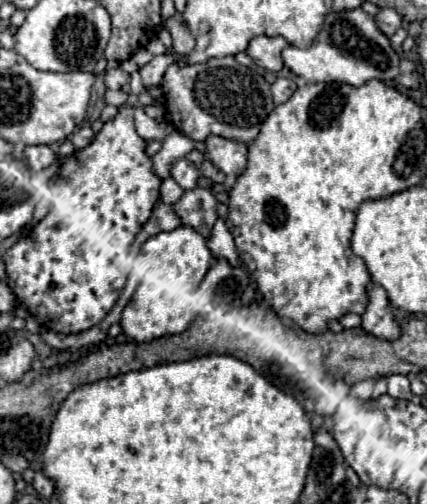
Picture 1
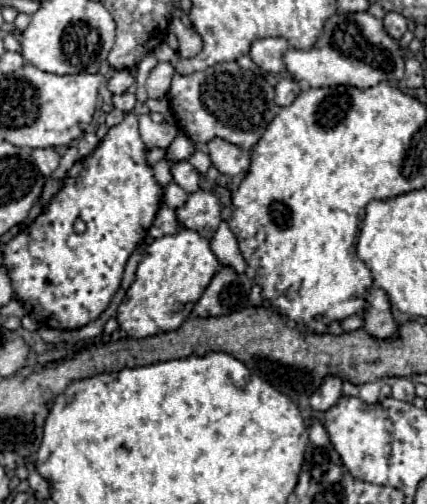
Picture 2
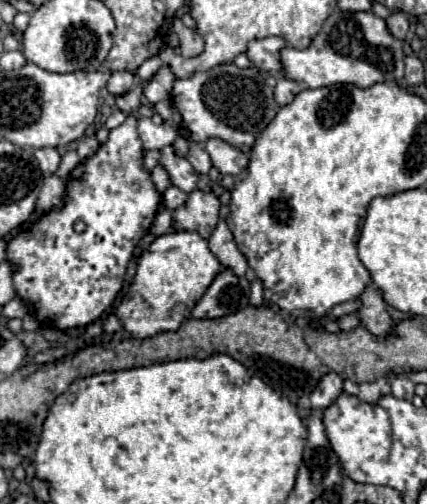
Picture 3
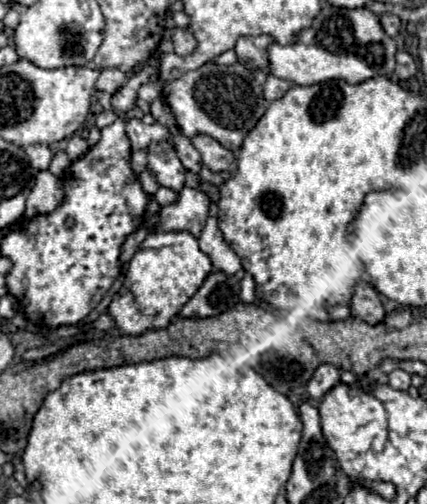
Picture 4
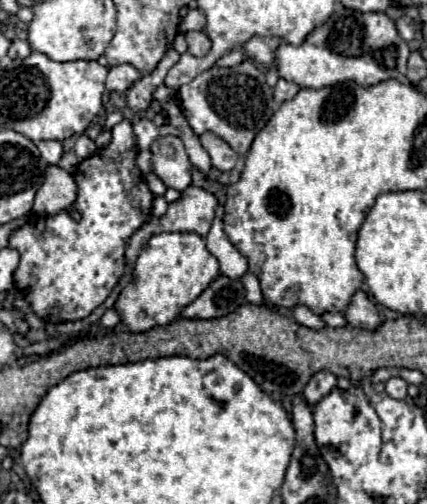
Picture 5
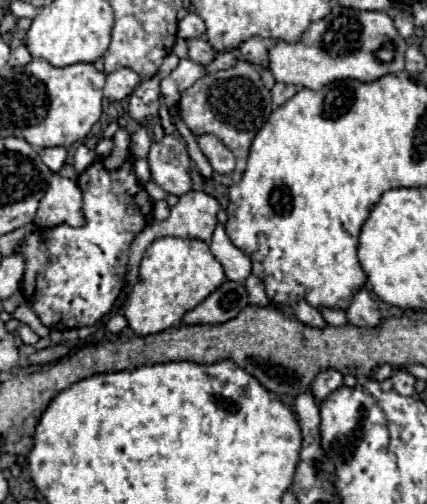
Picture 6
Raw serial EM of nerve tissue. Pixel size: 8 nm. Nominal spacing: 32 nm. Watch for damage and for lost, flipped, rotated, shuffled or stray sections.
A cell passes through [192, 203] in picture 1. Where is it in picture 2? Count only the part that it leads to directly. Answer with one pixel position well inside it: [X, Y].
[202, 213]

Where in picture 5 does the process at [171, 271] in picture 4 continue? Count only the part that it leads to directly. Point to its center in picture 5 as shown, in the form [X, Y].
[175, 268]

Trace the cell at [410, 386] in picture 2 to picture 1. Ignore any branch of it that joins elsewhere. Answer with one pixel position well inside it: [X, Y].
[398, 386]

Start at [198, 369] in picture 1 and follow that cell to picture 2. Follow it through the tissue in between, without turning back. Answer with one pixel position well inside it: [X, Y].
[178, 466]

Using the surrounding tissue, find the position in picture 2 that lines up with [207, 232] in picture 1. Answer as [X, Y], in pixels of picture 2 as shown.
[212, 236]

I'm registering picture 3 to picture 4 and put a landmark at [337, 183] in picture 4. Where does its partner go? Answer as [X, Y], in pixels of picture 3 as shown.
[347, 186]

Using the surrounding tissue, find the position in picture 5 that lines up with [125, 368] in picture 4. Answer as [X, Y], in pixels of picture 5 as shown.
[128, 366]

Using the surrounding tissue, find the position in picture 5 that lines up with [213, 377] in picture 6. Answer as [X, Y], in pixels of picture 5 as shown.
[206, 374]

